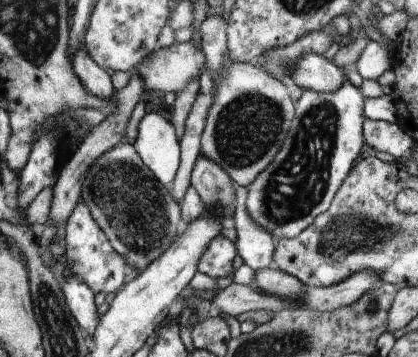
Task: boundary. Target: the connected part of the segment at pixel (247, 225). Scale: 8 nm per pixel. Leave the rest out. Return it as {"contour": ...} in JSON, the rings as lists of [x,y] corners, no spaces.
{"contour":[[[232,182],[234,196],[236,196],[236,208],[232,216],[232,224],[236,228],[236,240],[234,246],[238,250],[238,256],[242,258],[242,264],[248,266],[250,270],[262,270],[262,268],[272,268],[274,262],[274,250],[276,242],[270,238],[264,228],[258,228],[258,224],[252,224],[246,212],[246,196],[248,190]]]}

